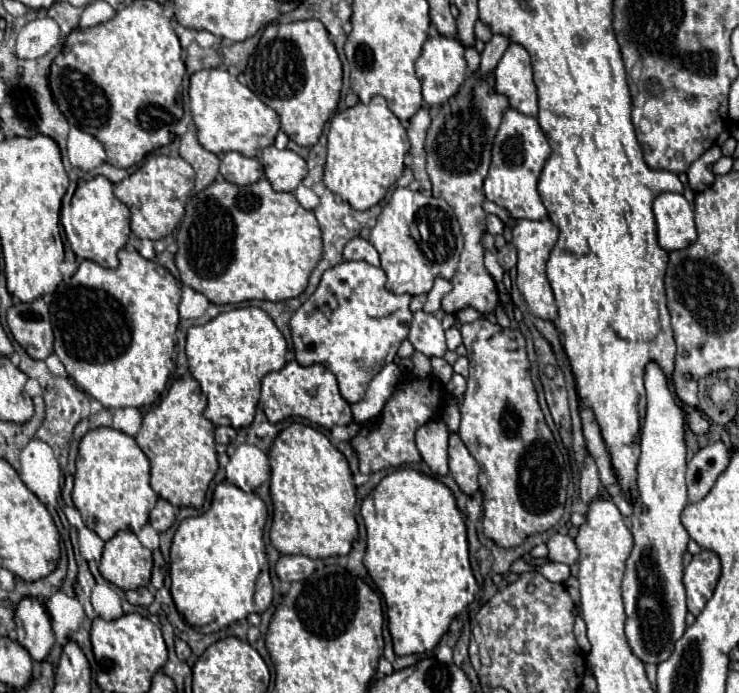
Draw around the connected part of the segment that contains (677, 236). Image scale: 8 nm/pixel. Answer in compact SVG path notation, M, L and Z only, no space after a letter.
M660 194L654 200L654 216L662 250L682 250L696 240L694 210L682 194Z

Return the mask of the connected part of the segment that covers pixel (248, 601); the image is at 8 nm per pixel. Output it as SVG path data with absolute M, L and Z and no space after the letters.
M220 482L214 488L210 508L194 518L186 518L180 522L174 532L174 540L170 546L170 594L180 612L180 616L194 628L202 628L212 624L216 618L224 616L224 624L246 618L256 612L262 614L272 602L272 582L268 574L268 560L264 548L264 524L266 524L266 504L254 494L238 490L238 486L230 482Z

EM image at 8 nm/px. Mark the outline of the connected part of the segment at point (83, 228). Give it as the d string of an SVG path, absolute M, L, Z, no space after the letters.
M94 176L88 182L80 182L71 200L71 221L63 224L70 248L80 260L98 262L104 268L118 266L118 250L124 248L130 236L130 210L122 204L114 192L112 182L102 176Z

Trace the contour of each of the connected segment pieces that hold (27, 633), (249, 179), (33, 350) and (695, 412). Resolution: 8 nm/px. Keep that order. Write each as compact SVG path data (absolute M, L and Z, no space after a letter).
M24 598L16 610L18 644L28 650L34 662L44 662L54 646L50 616L38 598Z
M226 152L220 162L220 174L238 186L254 184L262 176L262 164L258 158L246 158L238 152Z
M18 302L8 310L8 326L14 340L30 354L30 358L46 360L52 354L52 324L46 302Z
M680 402L680 406L684 408L684 412L686 412L686 420L688 420L688 424L690 424L690 428L692 428L694 434L704 434L704 432L708 432L710 422L702 416L702 412L700 412L698 408L686 406L686 404L682 404L682 402Z

